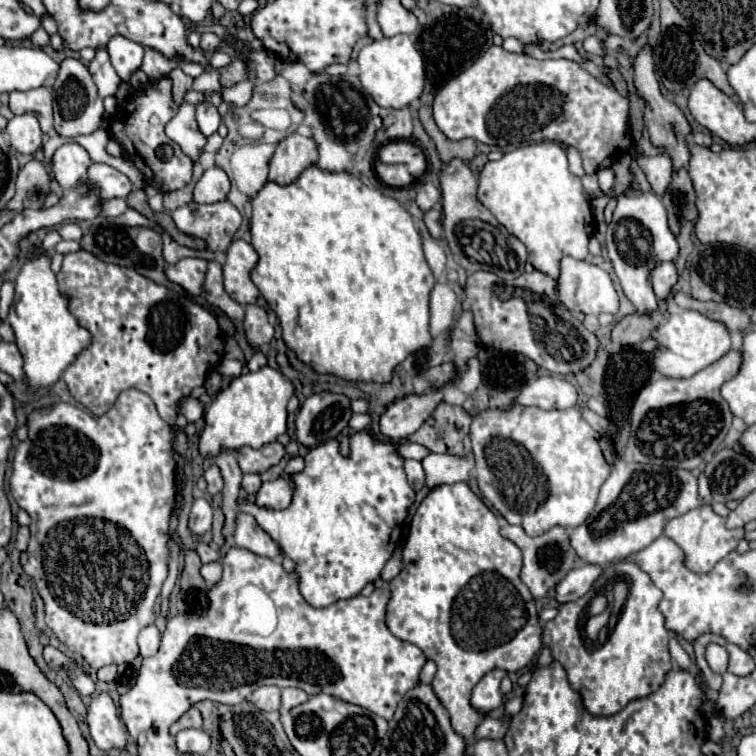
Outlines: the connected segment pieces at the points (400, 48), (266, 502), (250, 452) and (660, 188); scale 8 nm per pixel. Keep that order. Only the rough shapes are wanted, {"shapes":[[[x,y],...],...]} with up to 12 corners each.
{"shapes":[[[406,34],[358,52],[362,88],[384,108],[424,90],[424,60]],[[284,478],[264,482],[256,494],[260,508],[286,508],[292,488]],[[242,446],[238,462],[242,472],[262,474],[278,464],[284,446]],[[666,154],[638,156],[652,190],[668,188],[672,162]]]}

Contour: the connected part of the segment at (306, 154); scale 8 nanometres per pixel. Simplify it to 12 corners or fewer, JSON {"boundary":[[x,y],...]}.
{"boundary":[[290,134],[278,142],[268,180],[294,182],[318,160],[310,136]]}

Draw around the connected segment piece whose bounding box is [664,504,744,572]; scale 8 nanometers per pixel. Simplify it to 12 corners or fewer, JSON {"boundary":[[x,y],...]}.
{"boundary":[[702,504],[664,528],[688,570],[710,572],[744,538]]}

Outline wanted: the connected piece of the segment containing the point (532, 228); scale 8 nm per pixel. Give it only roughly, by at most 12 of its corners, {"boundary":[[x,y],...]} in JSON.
{"boundary":[[556,142],[480,172],[478,200],[556,278],[594,232]]}

